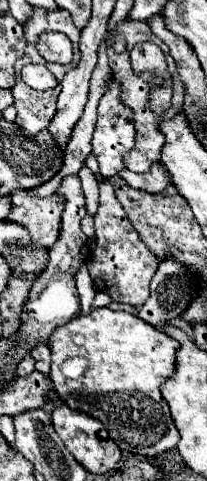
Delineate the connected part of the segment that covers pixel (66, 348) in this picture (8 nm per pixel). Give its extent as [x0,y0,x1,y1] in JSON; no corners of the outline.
[49,308,179,456]

